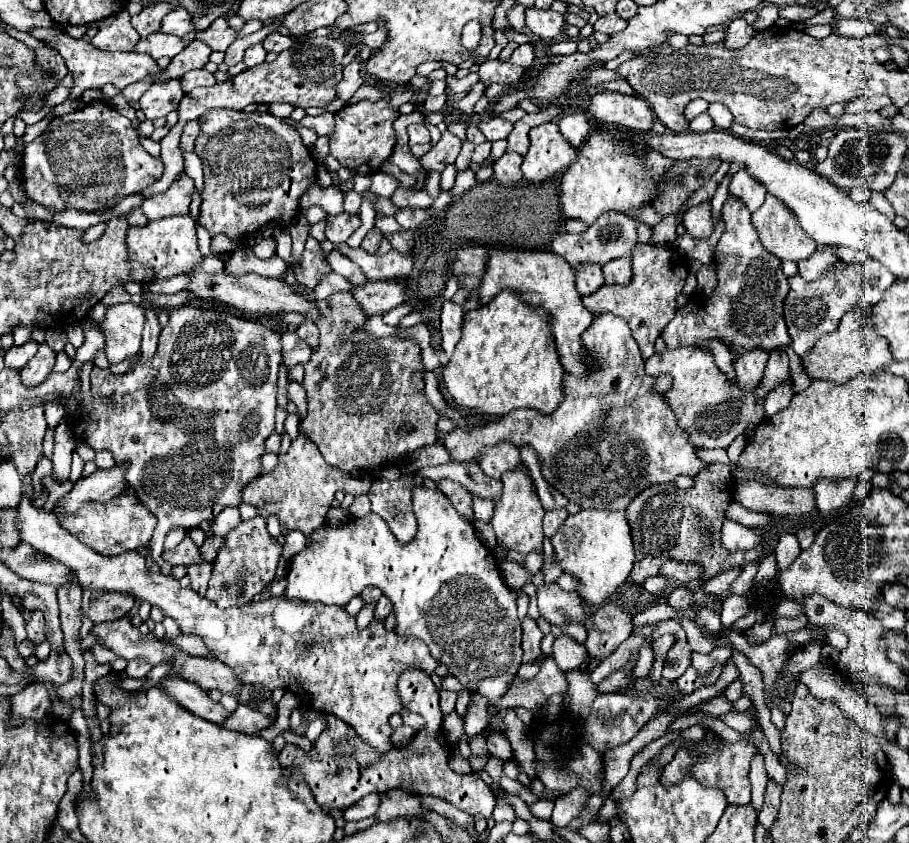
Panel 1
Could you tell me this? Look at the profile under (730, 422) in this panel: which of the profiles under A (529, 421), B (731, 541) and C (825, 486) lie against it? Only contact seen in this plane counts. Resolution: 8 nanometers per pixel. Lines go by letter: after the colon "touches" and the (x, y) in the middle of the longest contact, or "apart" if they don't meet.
A: touches (680, 425)
B: apart
C: apart

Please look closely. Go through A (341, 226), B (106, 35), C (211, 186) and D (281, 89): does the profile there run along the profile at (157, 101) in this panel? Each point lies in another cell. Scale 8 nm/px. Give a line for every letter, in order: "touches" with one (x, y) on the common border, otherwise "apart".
A: apart
B: apart
C: apart
D: touches (180, 100)

